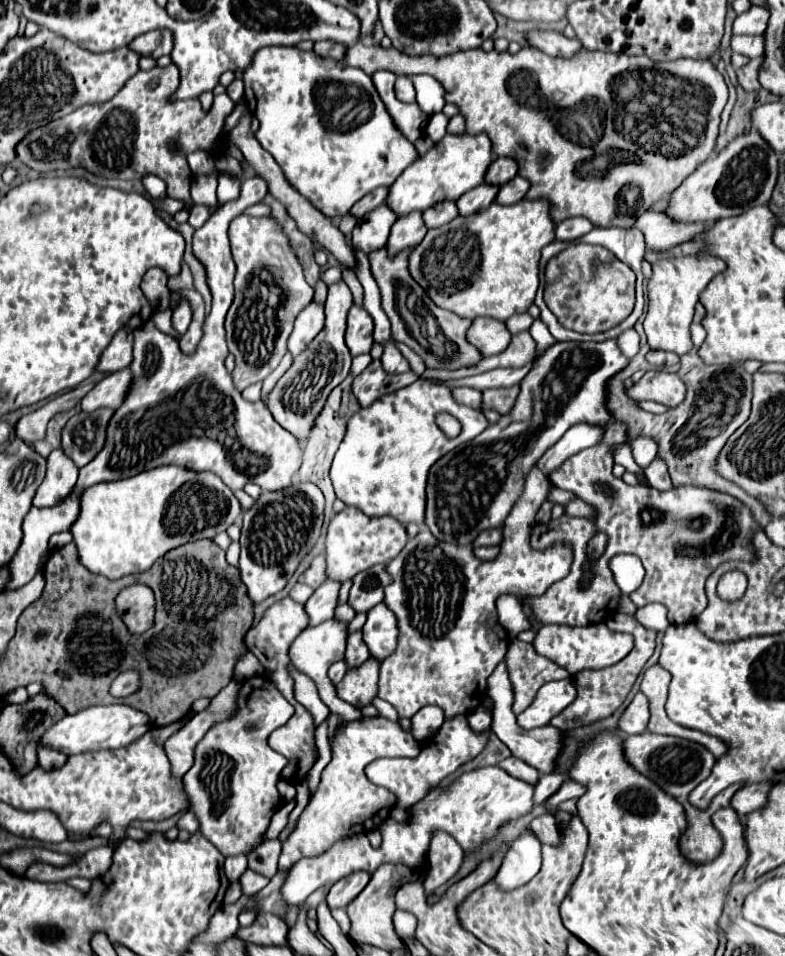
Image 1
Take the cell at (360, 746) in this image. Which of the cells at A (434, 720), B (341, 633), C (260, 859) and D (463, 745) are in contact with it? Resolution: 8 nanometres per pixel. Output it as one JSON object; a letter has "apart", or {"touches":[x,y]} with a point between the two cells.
{"A":{"touches":[415,737]},"B":{"touches":[353,720]},"C":{"touches":[279,857]},"D":{"touches":[389,757]}}

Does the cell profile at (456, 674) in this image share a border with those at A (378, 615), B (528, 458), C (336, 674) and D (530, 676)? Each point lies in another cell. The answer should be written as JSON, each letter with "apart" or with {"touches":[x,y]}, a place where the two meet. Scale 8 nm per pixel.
{"A":{"touches":[398,629]},"B":{"touches":[445,541]},"C":"apart","D":{"touches":[506,650]}}

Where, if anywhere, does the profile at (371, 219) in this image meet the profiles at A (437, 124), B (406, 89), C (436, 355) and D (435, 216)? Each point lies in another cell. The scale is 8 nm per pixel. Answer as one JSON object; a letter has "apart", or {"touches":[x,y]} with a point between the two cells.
{"A":"apart","B":"apart","C":{"touches":[376,250]},"D":"apart"}

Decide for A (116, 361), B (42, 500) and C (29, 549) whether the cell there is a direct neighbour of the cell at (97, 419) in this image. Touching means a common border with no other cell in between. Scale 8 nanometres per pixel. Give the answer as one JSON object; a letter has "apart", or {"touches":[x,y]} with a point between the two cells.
{"A":"apart","B":{"touches":[70,458]},"C":{"touches":[101,449]}}

